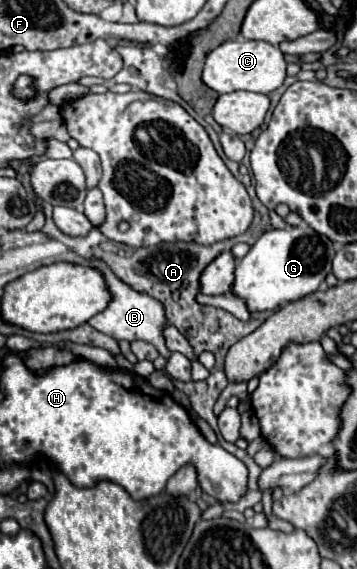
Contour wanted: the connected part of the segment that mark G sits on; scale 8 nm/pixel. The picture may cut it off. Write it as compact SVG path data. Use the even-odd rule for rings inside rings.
M308 225L266 231L236 263L232 295L246 301L250 313L278 309L284 303L292 303L318 289L324 277L330 273L334 259L334 245L328 237L316 233Z

